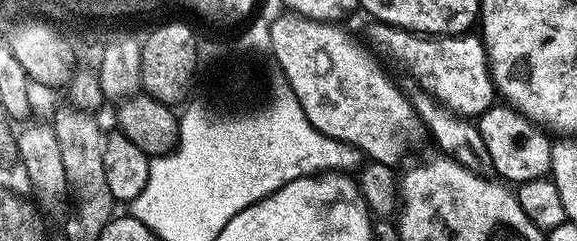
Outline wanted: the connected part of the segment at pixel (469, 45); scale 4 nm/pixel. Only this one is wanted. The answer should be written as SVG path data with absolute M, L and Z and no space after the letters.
M384 25L380 37L384 45L396 57L412 61L412 69L420 76L419 88L436 100L441 101L448 109L453 109L461 117L479 118L481 113L491 109L498 94L492 83L492 71L488 63L488 52L484 50L483 40L474 35L421 35L410 29L398 29L395 25Z

